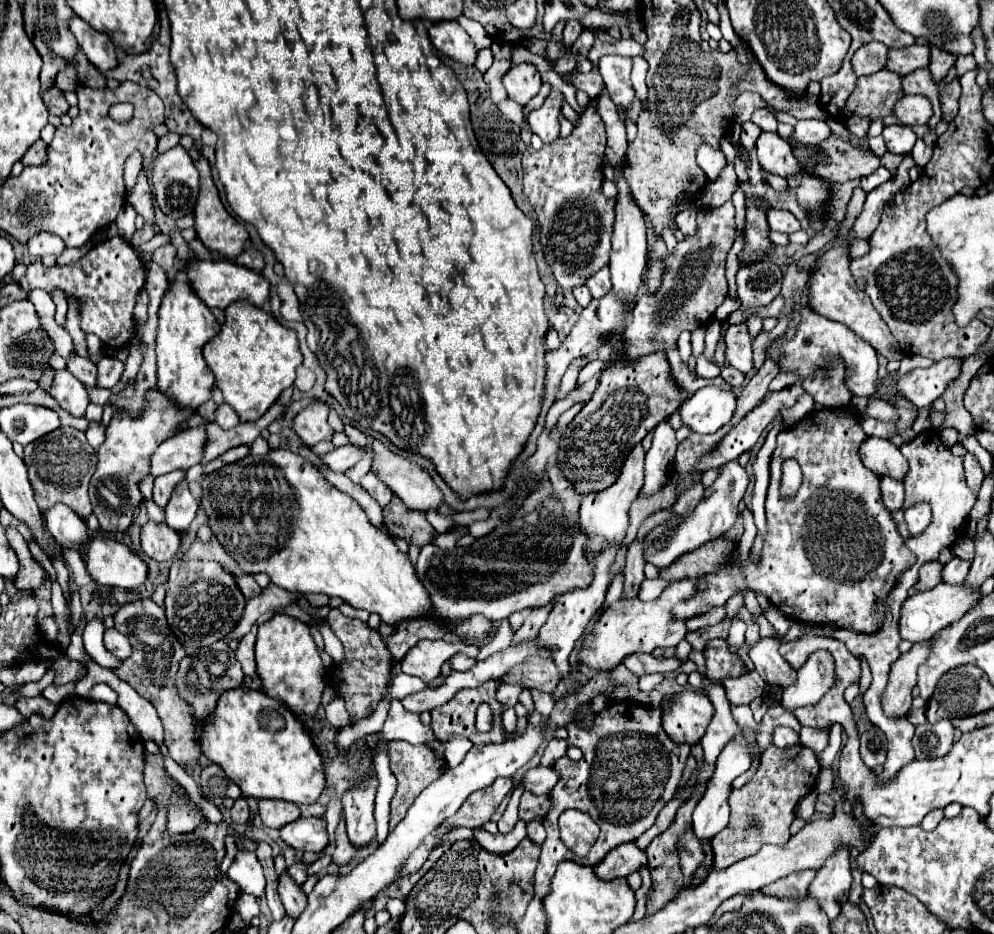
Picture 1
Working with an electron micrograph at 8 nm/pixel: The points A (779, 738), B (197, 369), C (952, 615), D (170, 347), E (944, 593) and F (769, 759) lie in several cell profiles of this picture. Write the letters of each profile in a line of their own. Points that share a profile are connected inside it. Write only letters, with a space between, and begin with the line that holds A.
A
B D
C E
F

